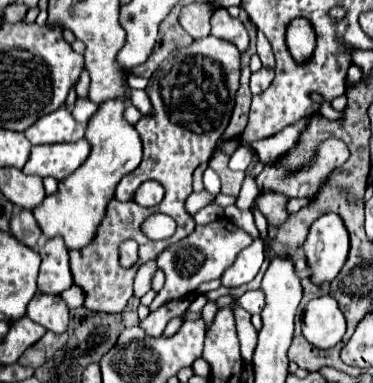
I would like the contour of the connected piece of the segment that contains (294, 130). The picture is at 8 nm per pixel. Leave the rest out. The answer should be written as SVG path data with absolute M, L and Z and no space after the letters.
M302 118L300 122L292 124L292 126L286 126L282 132L270 136L270 138L264 138L264 140L258 140L258 142L252 142L250 146L256 150L258 154L258 160L276 160L282 152L286 152L286 148L294 146L294 142L298 140L302 128L306 124L306 118Z

